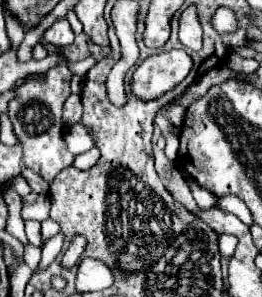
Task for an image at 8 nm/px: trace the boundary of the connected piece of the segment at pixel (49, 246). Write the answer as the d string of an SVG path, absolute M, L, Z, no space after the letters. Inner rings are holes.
M59 231L55 237L51 237L51 239L47 239L47 241L45 241L39 269L45 269L51 261L55 261L55 257L59 255L59 251L61 251L61 247L63 247L63 239L65 239L65 235Z

